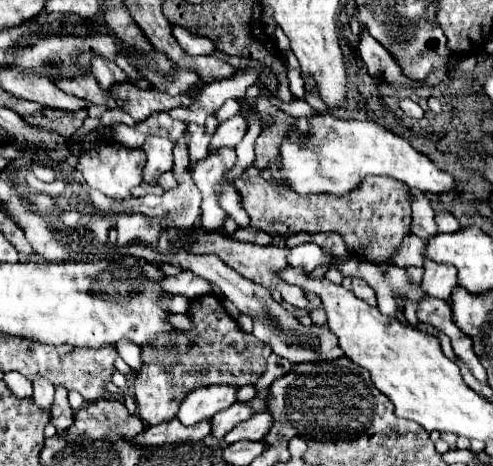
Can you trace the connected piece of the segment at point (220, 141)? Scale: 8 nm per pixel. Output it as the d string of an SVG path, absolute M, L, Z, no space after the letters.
M236 114L234 118L230 118L230 120L226 120L226 122L220 124L220 128L216 130L216 134L214 134L214 138L212 138L208 150L214 152L214 150L224 148L224 146L236 148L238 142L244 138L246 130L248 130L246 120L244 120L240 114Z

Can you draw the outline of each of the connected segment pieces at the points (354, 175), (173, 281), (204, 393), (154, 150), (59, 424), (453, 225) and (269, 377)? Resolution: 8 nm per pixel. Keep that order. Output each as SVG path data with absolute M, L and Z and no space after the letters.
M318 114L312 118L298 118L298 132L302 138L286 138L280 144L280 158L272 162L266 170L262 170L262 176L268 182L288 182L298 194L330 194L330 196L344 196L358 186L362 186L362 180L366 176L390 176L394 180L400 180L408 188L422 190L424 194L444 194L454 190L454 178L440 170L436 162L432 162L426 154L418 152L408 140L402 136L386 130L384 126L376 122L360 122L360 120L340 120L332 114Z
M182 270L178 276L168 276L162 280L162 290L166 294L184 294L188 298L198 298L202 294L214 294L212 284L190 270Z
M206 386L190 392L176 414L176 418L184 426L192 426L202 420L210 420L214 414L230 408L236 402L236 388L234 386Z
M146 138L142 150L148 158L146 166L144 166L144 182L148 184L156 184L158 176L166 170L172 170L172 148L174 142L166 140L166 138Z
M58 386L54 404L50 408L50 424L56 426L58 434L62 434L64 430L68 430L74 424L74 412L72 412L72 408L68 404L68 396L66 394L68 392L62 386Z
M450 212L436 214L436 224L438 224L440 232L456 232L460 228L460 222Z
M272 354L272 356L268 358L268 368L266 368L266 372L264 372L264 374L260 376L260 380L254 384L256 392L258 392L258 394L264 392L264 390L272 384L272 380L288 374L290 370L292 370L292 364L290 364L286 358L278 356L278 354Z

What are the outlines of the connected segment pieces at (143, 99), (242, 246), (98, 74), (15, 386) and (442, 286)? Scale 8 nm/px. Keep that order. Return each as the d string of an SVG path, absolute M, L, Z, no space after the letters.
M134 86L128 96L126 96L126 104L124 104L124 110L130 112L130 116L136 120L136 122L142 122L146 120L150 114L156 114L156 112L166 112L170 108L176 108L176 106L190 106L190 96L186 94L180 94L180 96L170 96L162 90L142 90L138 86Z
M194 230L194 244L192 244L192 252L194 254L216 254L222 262L226 262L232 270L236 270L238 274L242 274L244 278L258 282L262 286L266 286L268 290L278 290L282 294L282 300L292 304L294 308L308 308L308 298L302 292L300 286L288 284L280 278L280 272L288 266L286 256L288 256L288 248L280 248L280 246L258 246L258 244L248 244L248 242L238 242L234 238L222 236L222 234L214 234L214 232L206 232L206 230Z
M94 58L92 60L92 72L94 72L94 78L104 86L104 90L110 90L114 82L126 82L126 74L110 60L106 58Z
M16 371L7 372L5 373L3 380L6 382L8 388L18 398L32 396L32 382L25 376L22 376L22 374Z
M424 260L424 276L422 276L422 288L428 296L434 298L450 298L452 288L458 286L456 280L456 268L450 264L438 264L434 260Z

